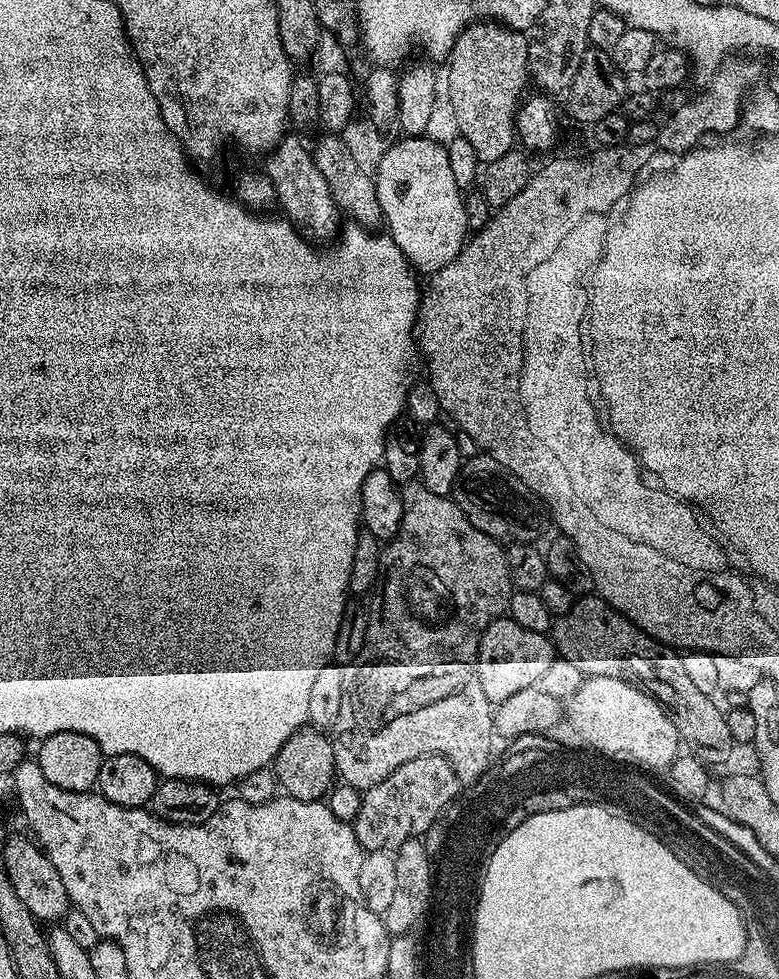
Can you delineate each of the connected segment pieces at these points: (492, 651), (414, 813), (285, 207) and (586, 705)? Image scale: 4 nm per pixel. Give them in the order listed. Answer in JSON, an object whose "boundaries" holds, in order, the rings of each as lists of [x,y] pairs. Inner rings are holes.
{"boundaries":[[[[501,618],[482,634],[475,662],[476,680],[482,682],[482,691],[495,706],[518,694],[518,690],[537,687],[553,659],[554,645],[545,633],[526,630],[511,618]]],[[[418,759],[403,763],[390,777],[363,793],[359,812],[352,821],[360,847],[369,852],[394,852],[401,844],[425,835],[426,824],[434,818],[448,798],[438,794],[438,786],[428,780],[428,774]]],[[[292,134],[285,135],[284,139],[267,153],[265,160],[268,161],[262,165],[262,171],[273,182],[279,211],[300,231],[305,240],[313,242],[335,240],[342,227],[342,219],[340,220],[342,210],[334,202],[330,186],[326,178],[322,178],[322,170],[318,170],[309,145],[304,145]]],[[[587,677],[578,694],[567,701],[566,710],[571,715],[572,724],[587,740],[597,748],[640,760],[639,769],[667,769],[681,751],[682,741],[672,717],[661,704],[641,688],[618,678]]]]}

